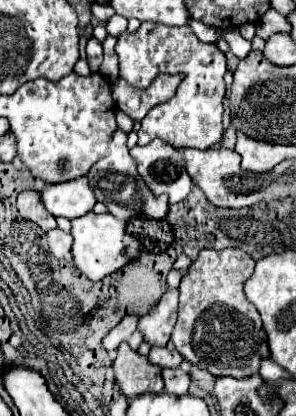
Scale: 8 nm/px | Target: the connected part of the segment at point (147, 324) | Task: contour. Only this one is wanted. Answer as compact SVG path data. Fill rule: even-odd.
M168 289L158 305L150 309L144 317L140 317L138 329L144 333L144 341L150 345L166 345L170 341L170 333L174 329L178 311L178 289Z

